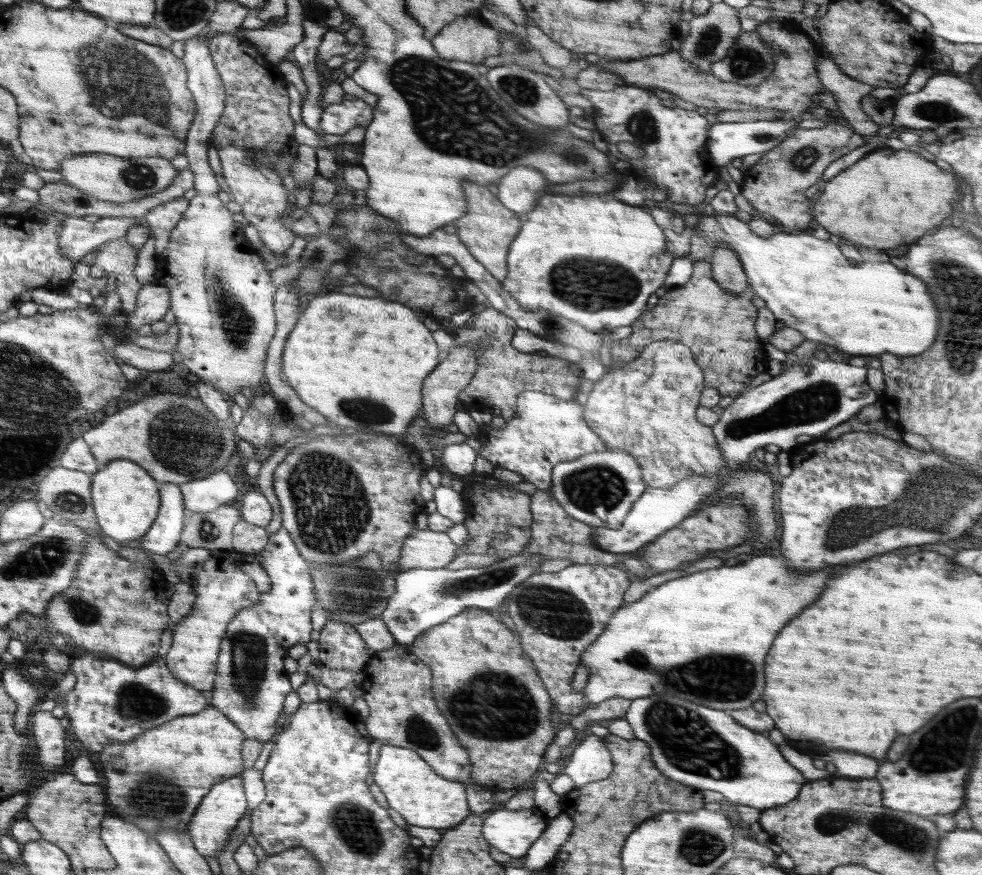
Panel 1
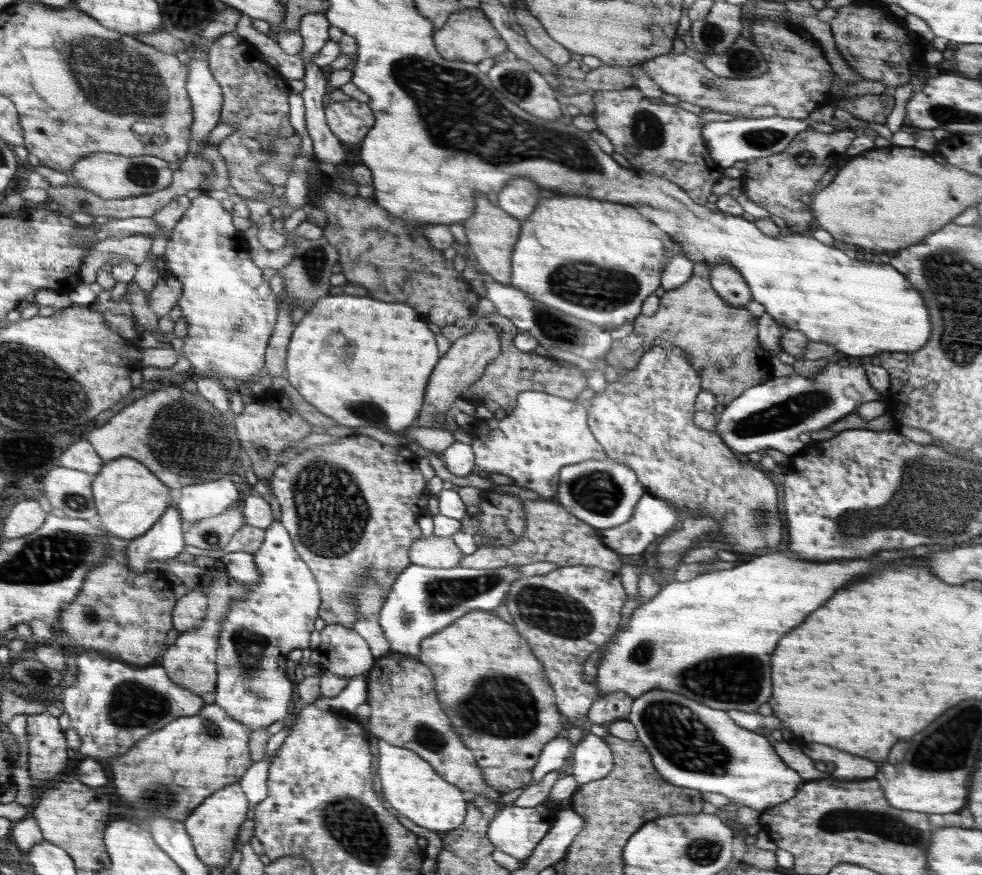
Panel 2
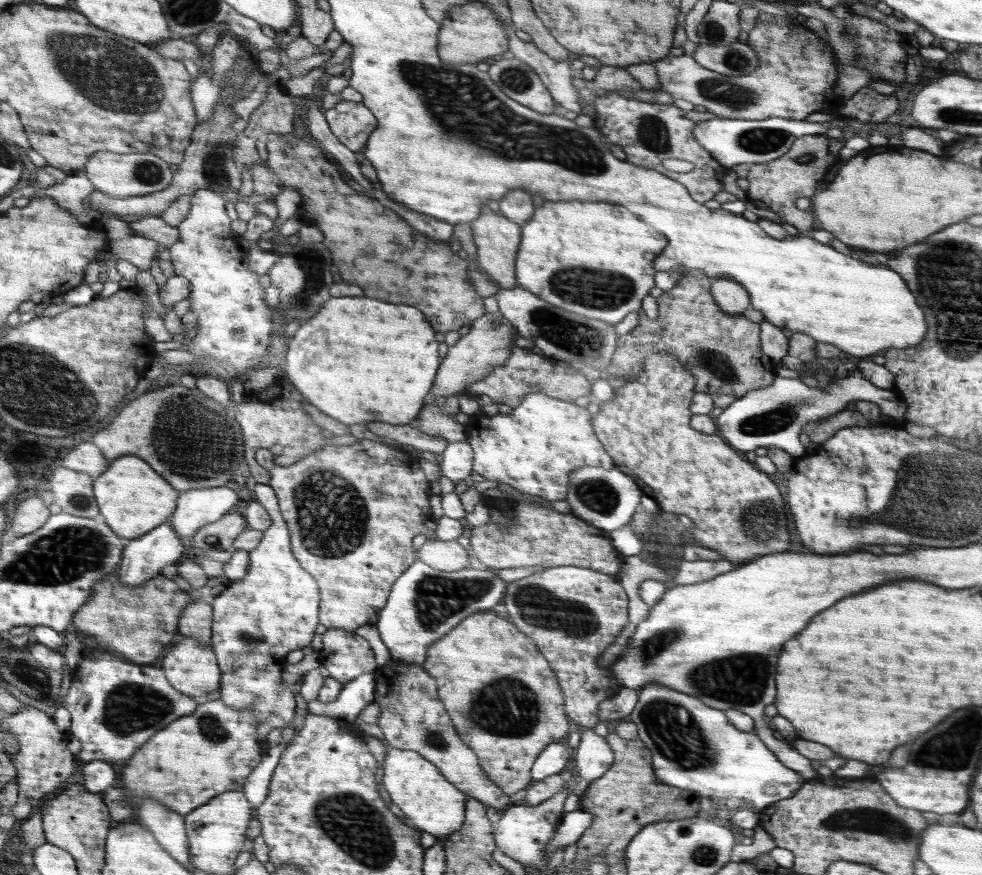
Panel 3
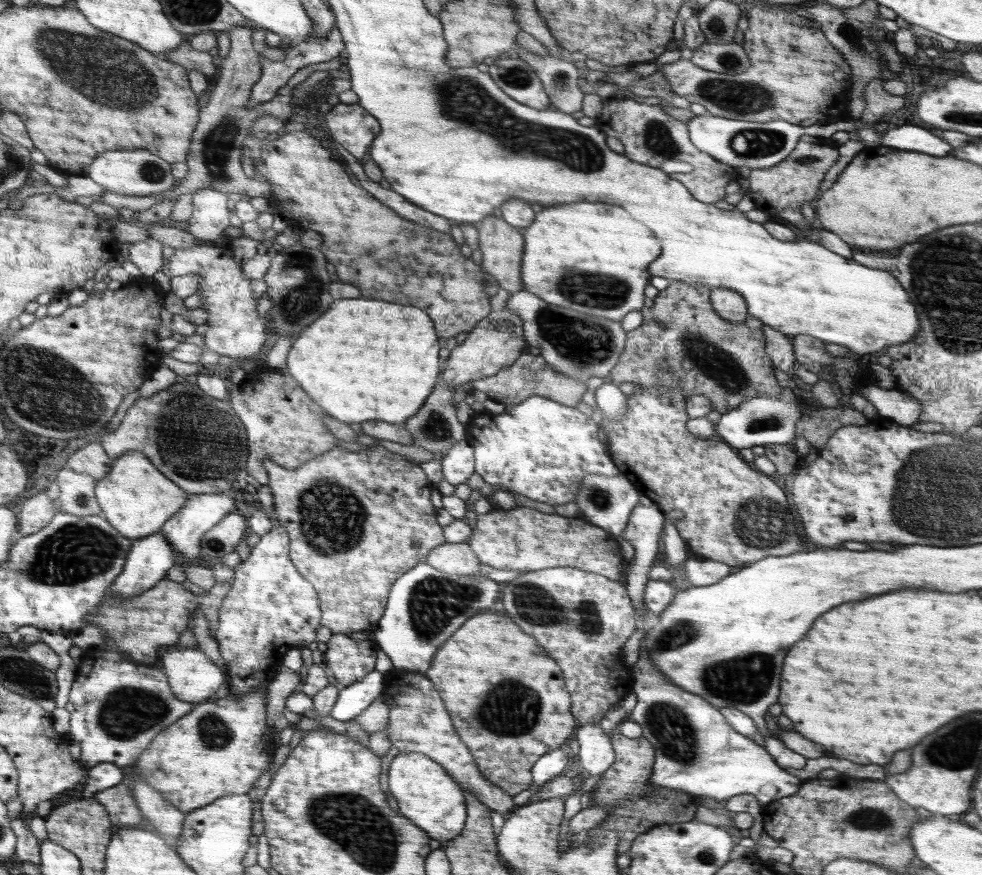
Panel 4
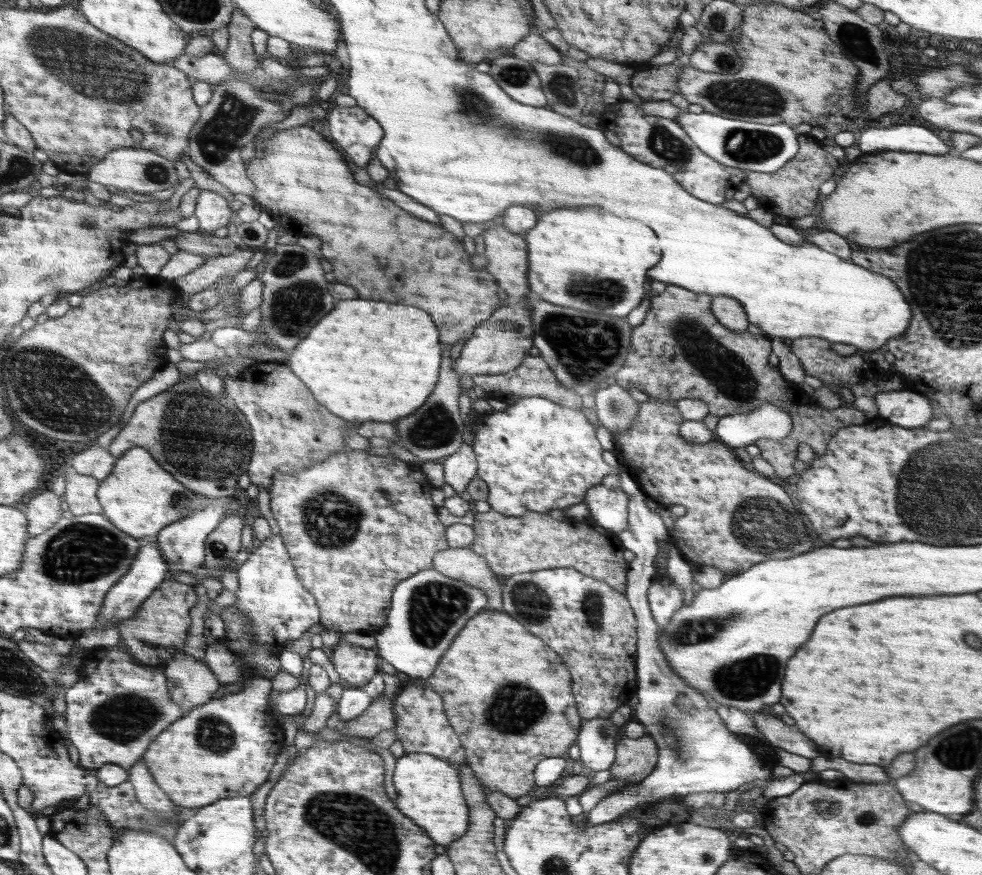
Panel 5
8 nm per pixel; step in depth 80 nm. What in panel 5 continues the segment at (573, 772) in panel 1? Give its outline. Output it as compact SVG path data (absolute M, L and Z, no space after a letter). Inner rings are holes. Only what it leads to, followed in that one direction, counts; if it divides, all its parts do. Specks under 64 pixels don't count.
M593 718L581 724L576 744L580 751L580 760L591 768L592 774L608 770L615 759L615 746L623 728L613 725L610 718Z

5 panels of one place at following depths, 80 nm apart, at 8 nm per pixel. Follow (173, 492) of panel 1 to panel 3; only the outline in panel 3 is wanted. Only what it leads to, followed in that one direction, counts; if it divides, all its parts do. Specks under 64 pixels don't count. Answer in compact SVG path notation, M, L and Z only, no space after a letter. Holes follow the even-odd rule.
M171 517L167 518L162 525L152 529L142 537L131 539L130 544L124 547L123 558L120 566L117 566L117 574L120 574L122 585L126 587L138 587L146 585L149 580L161 575L160 570L164 566L177 564L182 560L186 546L171 525Z

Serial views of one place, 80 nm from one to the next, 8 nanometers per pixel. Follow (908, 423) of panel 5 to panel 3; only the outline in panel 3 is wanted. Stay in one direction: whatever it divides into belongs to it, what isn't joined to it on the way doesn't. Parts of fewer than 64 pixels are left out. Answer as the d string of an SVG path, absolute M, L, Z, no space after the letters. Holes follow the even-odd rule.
M856 370L845 378L832 378L827 389L810 388L800 378L782 378L776 374L772 385L753 390L725 408L715 417L716 433L726 444L738 453L754 451L757 448L774 447L788 452L794 458L804 458L804 446L800 443L802 427L806 423L821 421L823 418L841 413L850 402L866 401L878 405L882 417L889 417L902 423L906 422L906 401L898 397L894 389L880 389L862 377Z

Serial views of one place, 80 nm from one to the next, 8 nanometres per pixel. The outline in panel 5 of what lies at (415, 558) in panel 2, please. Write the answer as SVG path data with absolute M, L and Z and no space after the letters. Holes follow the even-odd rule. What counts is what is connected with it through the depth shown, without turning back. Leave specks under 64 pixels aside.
M449 548L434 555L433 566L448 578L455 578L472 587L482 589L490 610L502 610L501 580L483 556L471 548Z

